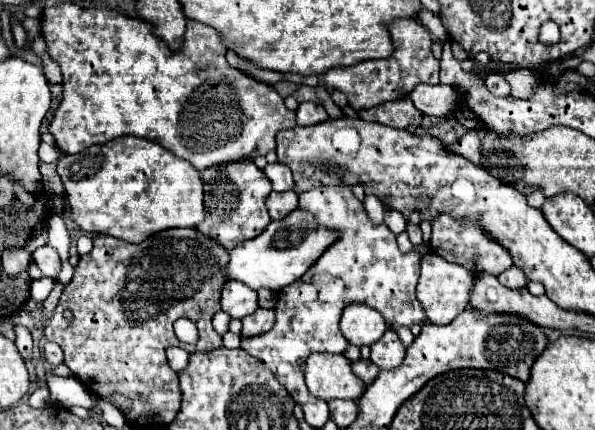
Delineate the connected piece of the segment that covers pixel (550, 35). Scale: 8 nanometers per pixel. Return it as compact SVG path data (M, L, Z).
M544 22L540 28L540 42L546 46L552 46L560 40L560 28L556 22Z

